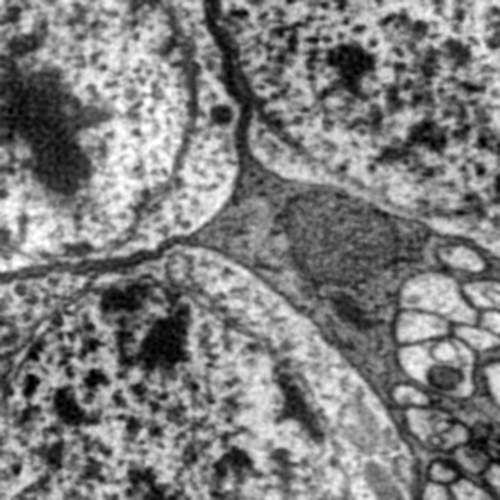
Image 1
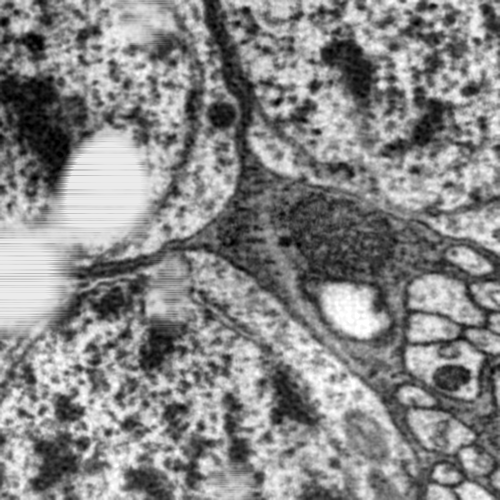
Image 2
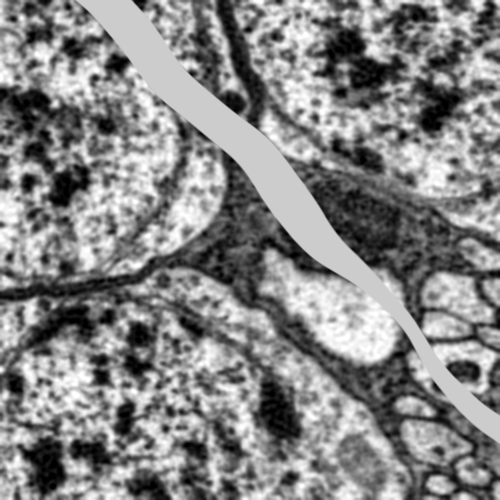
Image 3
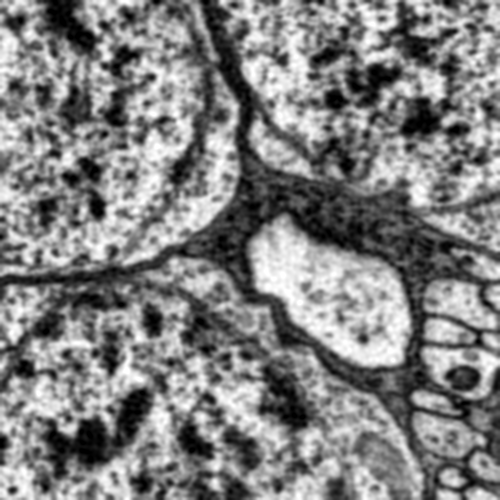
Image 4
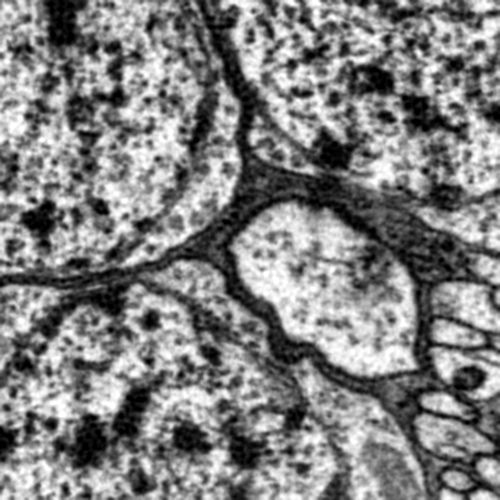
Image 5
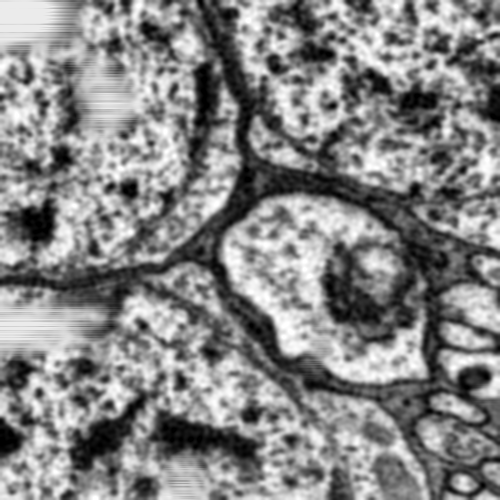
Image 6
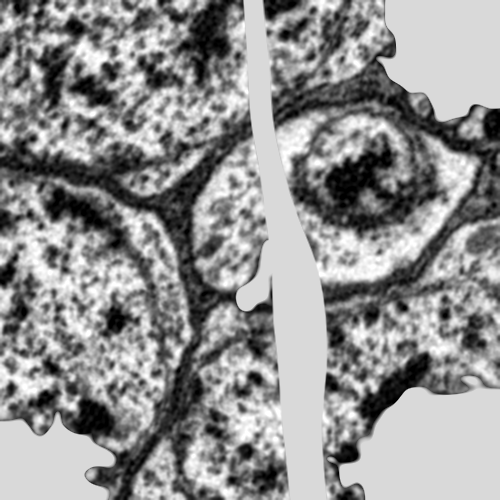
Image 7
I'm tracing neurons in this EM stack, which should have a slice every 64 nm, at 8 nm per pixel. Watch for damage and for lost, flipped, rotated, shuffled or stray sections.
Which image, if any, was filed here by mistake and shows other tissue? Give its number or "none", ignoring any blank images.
none

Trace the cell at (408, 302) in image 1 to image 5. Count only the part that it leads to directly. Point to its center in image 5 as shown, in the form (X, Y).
(471, 303)

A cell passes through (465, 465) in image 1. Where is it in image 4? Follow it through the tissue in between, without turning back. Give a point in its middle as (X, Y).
(483, 464)

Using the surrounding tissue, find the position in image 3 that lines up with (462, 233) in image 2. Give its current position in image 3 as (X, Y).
(471, 223)

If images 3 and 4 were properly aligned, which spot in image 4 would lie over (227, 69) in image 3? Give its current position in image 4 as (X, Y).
(216, 80)

